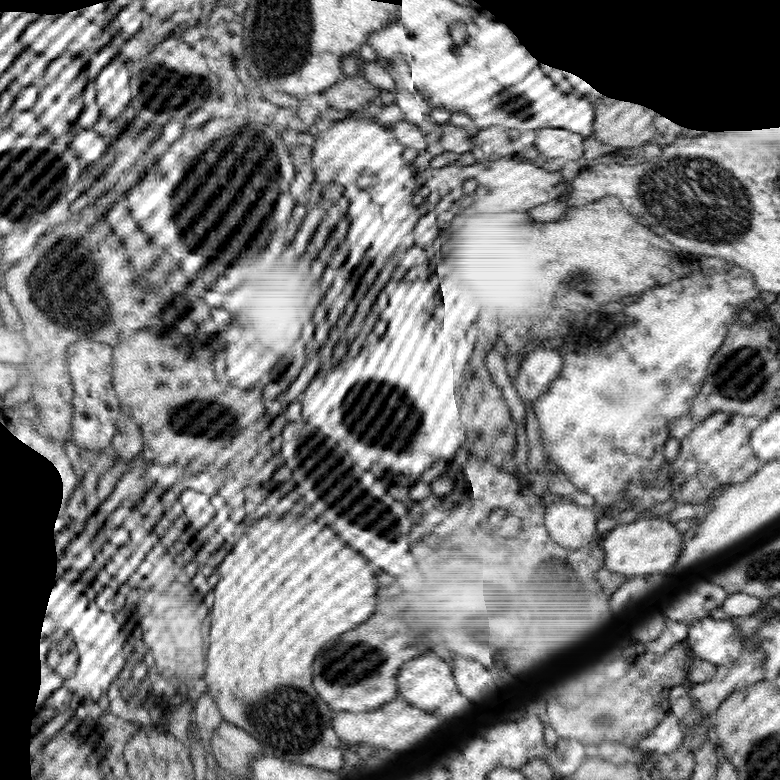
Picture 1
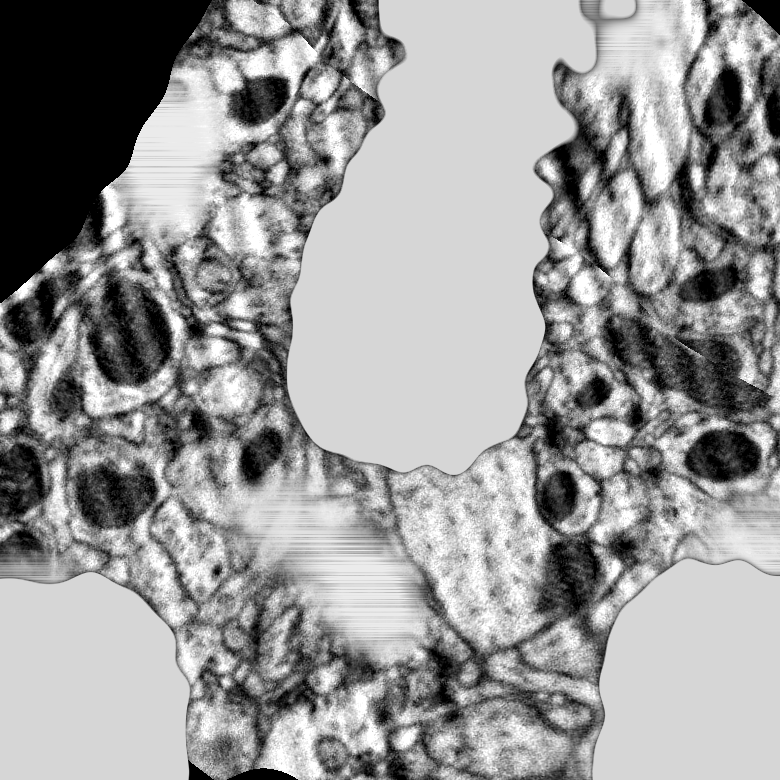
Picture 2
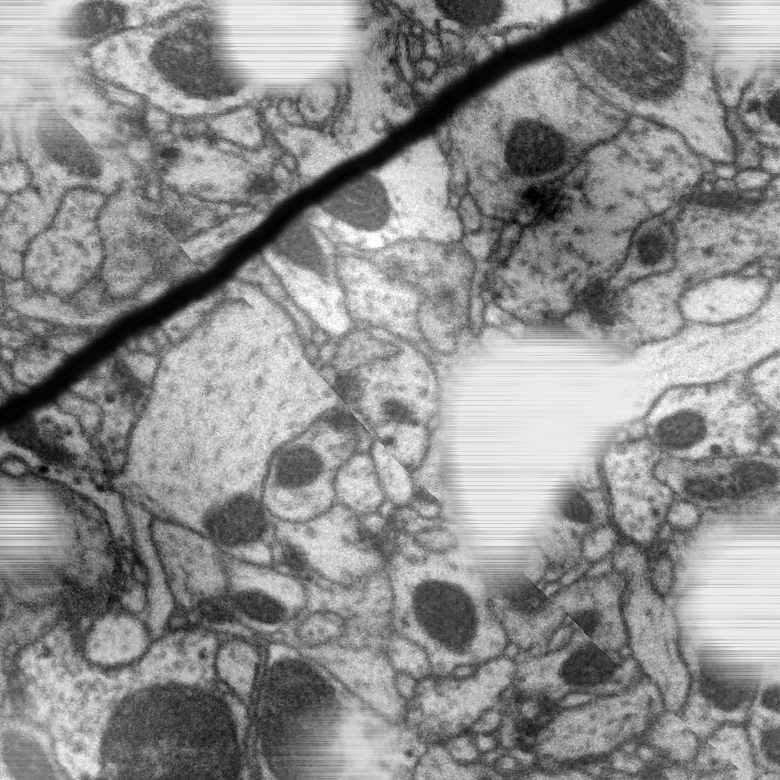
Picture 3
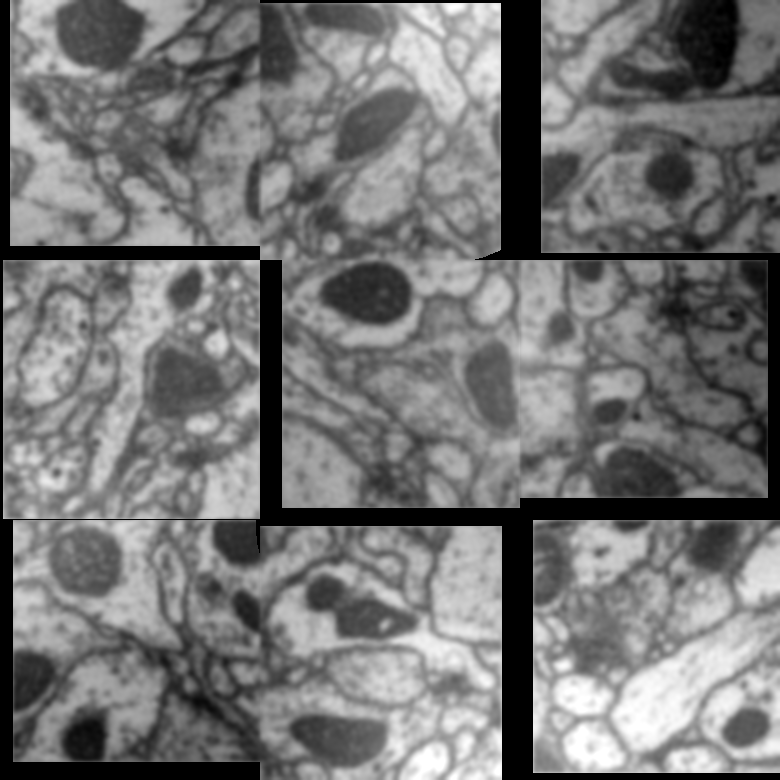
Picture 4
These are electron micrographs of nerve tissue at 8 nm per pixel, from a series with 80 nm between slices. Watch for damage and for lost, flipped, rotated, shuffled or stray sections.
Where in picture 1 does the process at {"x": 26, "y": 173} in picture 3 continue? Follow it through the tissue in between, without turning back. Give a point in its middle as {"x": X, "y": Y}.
{"x": 7, "y": 346}

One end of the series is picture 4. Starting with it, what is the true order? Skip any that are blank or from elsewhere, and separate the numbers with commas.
4, 3, 2, 1

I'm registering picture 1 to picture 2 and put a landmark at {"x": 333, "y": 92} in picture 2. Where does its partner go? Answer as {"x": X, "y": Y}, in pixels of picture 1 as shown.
{"x": 558, "y": 157}

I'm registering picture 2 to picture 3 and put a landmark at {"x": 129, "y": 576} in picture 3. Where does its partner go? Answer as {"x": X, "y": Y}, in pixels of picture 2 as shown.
{"x": 557, "y": 713}

